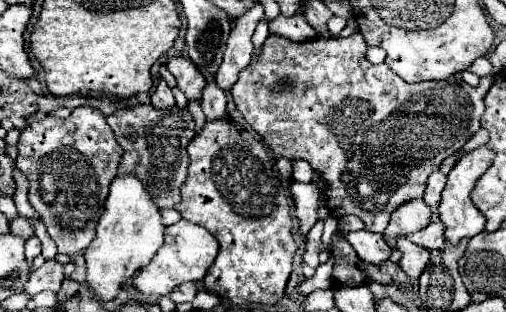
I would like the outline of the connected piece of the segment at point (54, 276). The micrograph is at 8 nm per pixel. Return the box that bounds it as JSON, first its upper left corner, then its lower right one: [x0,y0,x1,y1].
[24,262,64,296]

